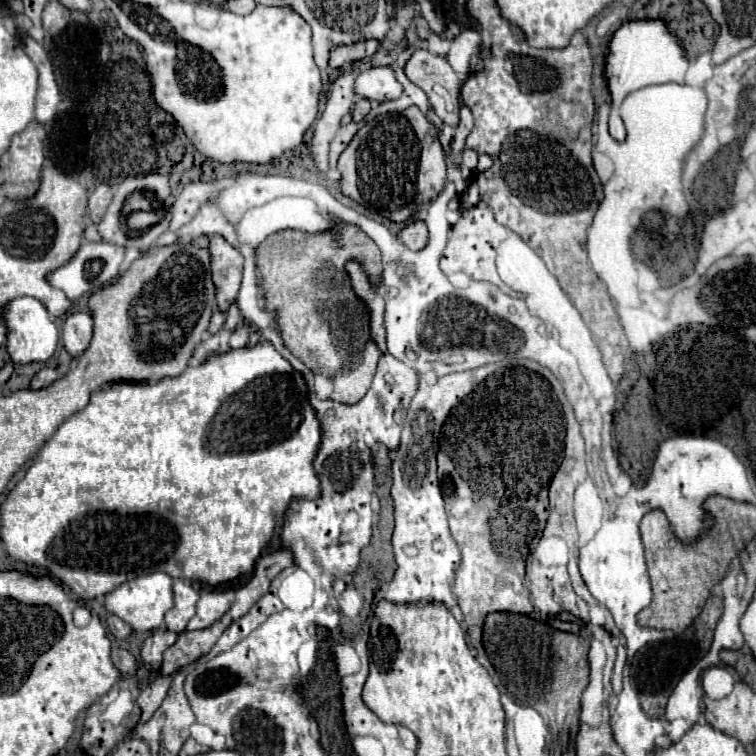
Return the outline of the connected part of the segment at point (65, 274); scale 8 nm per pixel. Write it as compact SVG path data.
M85 242L85 244L81 244L77 254L65 266L59 266L57 270L53 270L47 276L47 282L51 286L63 290L71 302L77 302L81 296L85 296L85 294L91 296L91 294L99 292L103 286L111 284L119 276L119 266L123 262L123 256L125 256L125 250L115 244Z

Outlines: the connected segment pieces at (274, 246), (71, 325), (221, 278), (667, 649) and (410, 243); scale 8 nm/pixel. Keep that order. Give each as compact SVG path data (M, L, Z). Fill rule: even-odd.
M341 224L337 234L331 232L319 232L309 234L301 230L281 230L277 234L267 236L259 248L257 248L257 264L261 264L261 290L265 298L265 310L273 312L275 322L279 326L279 334L283 338L283 344L291 350L293 356L297 356L313 374L323 374L333 380L333 392L331 400L341 404L357 404L375 374L379 350L369 338L369 324L367 324L367 310L363 308L363 302L351 292L351 282L345 272L345 262L355 258L359 260L371 276L375 276L375 282L381 278L381 254L377 244L357 226L353 224ZM311 316L317 316L315 322L325 322L321 326L329 328L331 344L333 348L311 348Z
M75 312L63 324L63 344L73 354L79 356L91 342L93 336L93 316L89 312Z
M221 236L211 238L209 252L211 252L211 280L215 284L217 310L227 312L229 306L235 302L241 286L243 256L235 248L231 248Z
M711 594L709 600L705 602L701 614L693 620L693 624L685 632L659 640L659 642L653 642L635 654L635 658L631 662L631 678L639 690L639 702L647 716L663 718L667 700L669 700L673 688L677 686L677 682L683 678L683 674L689 668L693 668L697 664L697 660L701 660L709 652L711 640L713 640L713 630L717 626L717 620L721 618L721 614L723 614L723 598Z
M417 220L417 222L409 222L401 234L399 234L401 242L411 248L411 250L423 250L427 246L427 240L429 240L429 234L427 234L427 226L425 222Z

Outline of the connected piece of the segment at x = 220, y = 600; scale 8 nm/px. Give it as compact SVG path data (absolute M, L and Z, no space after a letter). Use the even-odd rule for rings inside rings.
M205 592L197 602L197 612L189 620L187 630L203 630L213 622L221 620L221 616L231 608L231 602L225 592Z

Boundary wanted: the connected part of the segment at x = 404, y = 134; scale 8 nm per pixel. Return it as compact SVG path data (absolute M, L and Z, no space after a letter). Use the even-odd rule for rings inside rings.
M411 106L403 112L381 114L355 134L339 156L341 190L373 214L393 222L409 222L421 204L439 196L445 186L445 148L439 140L439 128Z

